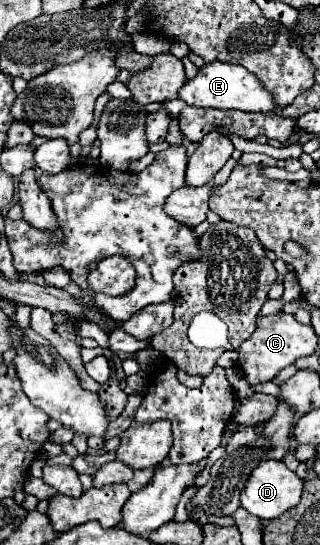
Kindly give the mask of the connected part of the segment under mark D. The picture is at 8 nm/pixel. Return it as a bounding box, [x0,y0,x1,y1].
[241,460,303,520]

